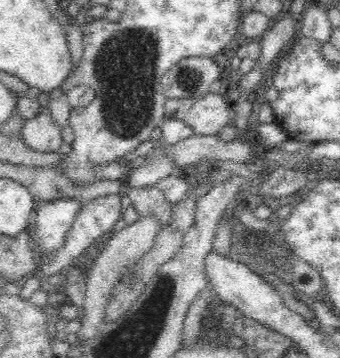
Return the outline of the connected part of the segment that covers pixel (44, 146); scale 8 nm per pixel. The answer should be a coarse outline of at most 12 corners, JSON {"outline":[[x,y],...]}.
{"outline":[[49,106],[25,120],[19,140],[37,154],[63,146]]}

